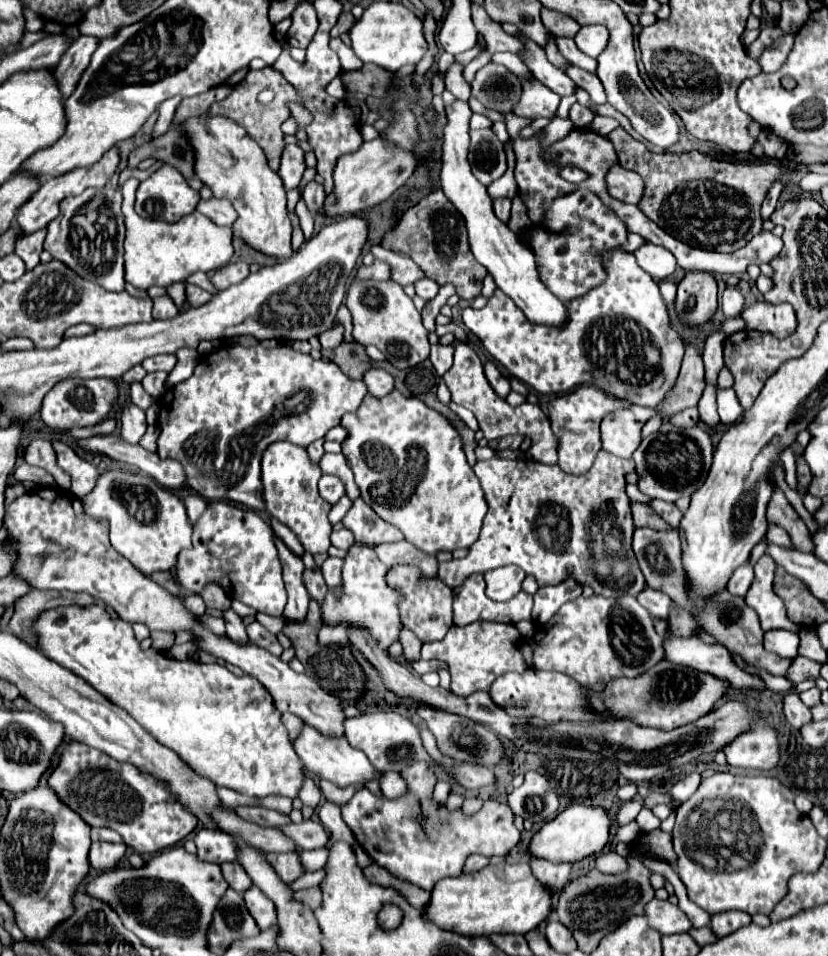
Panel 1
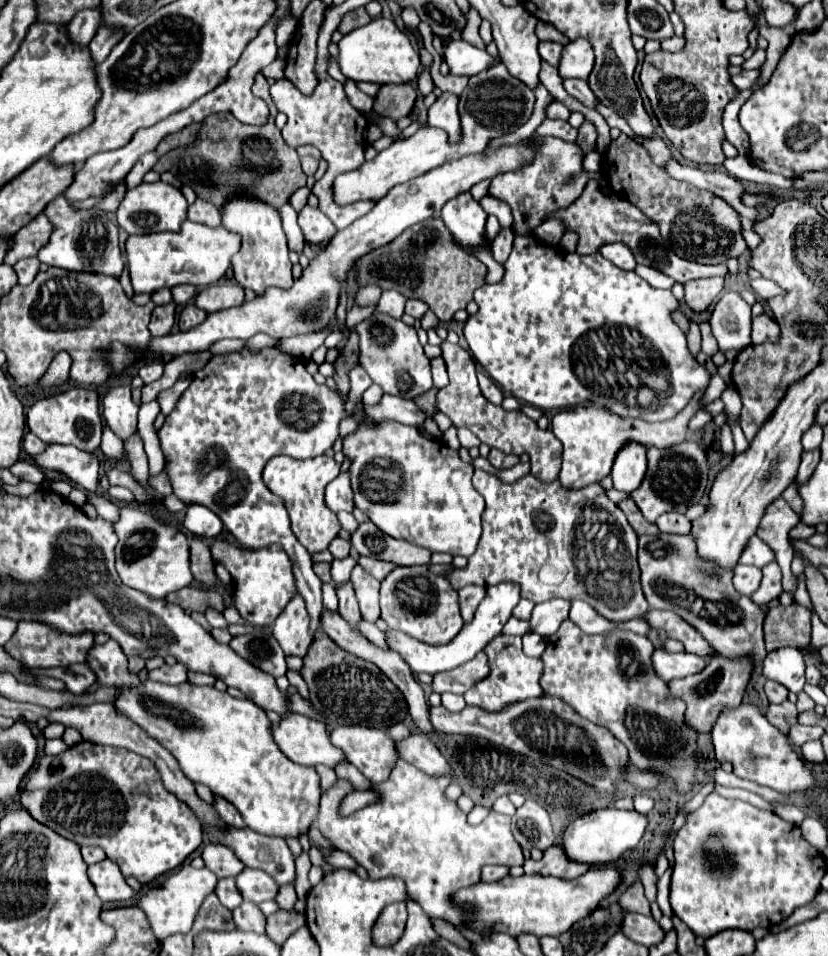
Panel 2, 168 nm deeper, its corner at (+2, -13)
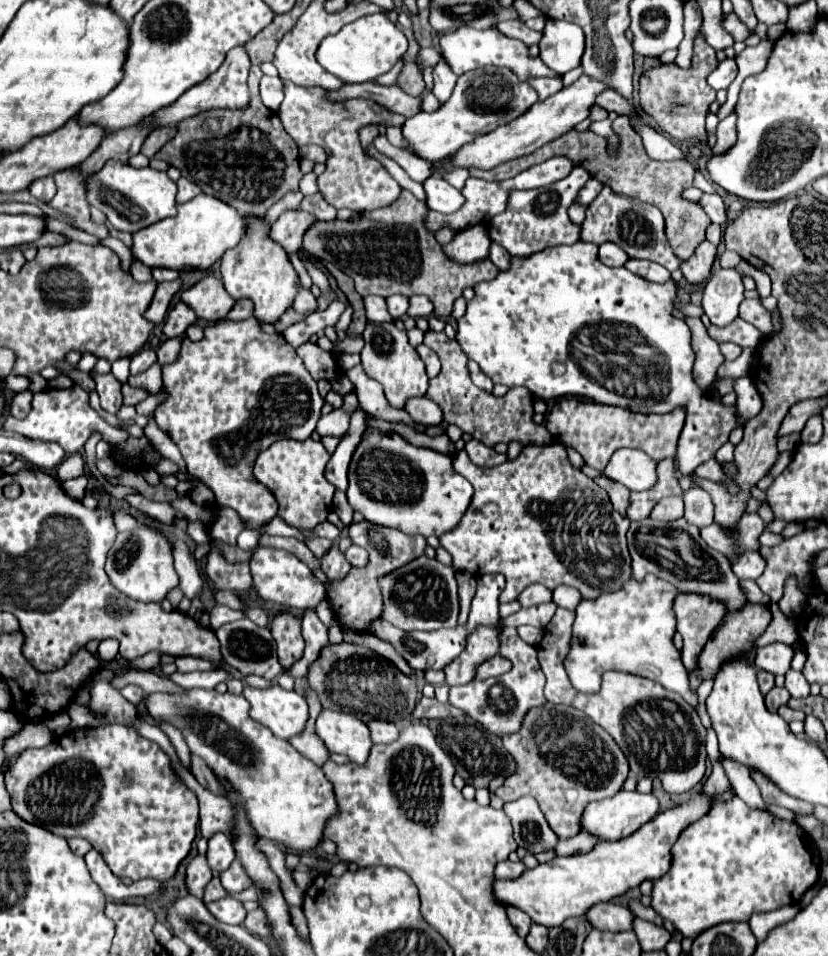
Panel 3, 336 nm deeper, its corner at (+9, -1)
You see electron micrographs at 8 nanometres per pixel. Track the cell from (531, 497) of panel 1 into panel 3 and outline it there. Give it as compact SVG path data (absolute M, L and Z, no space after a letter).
M552 442L548 446L524 446L516 460L508 460L492 468L476 466L468 458L466 450L460 450L454 454L454 470L474 486L474 496L458 528L442 534L440 544L452 554L452 568L456 572L470 572L472 576L492 572L504 574L506 586L500 595L500 603L514 600L526 586L536 582L552 590L560 584L568 584L578 588L582 598L594 600L606 592L616 592L622 588L622 582L630 580L632 568L626 544L630 520L614 510L606 490L568 462L568 454L562 444Z

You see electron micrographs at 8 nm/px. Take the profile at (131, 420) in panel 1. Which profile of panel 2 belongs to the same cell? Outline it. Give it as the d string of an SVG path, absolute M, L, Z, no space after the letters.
M113 386L103 398L103 416L111 430L121 438L129 438L137 430L139 406L131 400L129 386Z

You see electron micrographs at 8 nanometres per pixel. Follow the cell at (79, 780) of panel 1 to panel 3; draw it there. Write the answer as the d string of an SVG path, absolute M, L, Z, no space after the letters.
M122 724L76 728L52 740L44 748L20 752L16 762L4 770L12 810L26 822L42 826L58 836L80 836L102 854L110 870L120 878L168 880L190 852L198 828L198 800L172 772L168 756L158 744L142 738Z

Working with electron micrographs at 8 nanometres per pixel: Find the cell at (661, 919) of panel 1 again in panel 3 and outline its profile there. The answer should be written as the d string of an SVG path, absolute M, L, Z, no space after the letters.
M600 902L594 904L586 912L588 920L592 922L594 928L598 930L608 930L608 932L624 932L632 930L634 924L634 912L630 912L628 906L616 904L616 902Z

